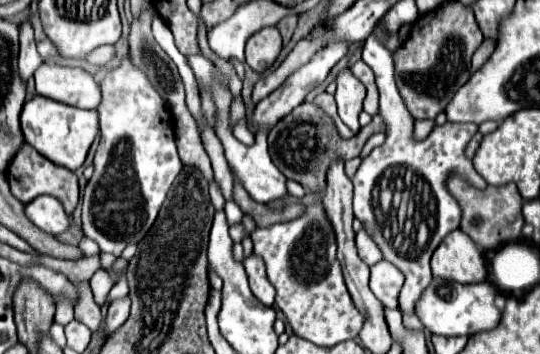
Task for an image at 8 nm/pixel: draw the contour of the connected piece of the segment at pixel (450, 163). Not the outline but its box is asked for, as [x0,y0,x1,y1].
[353,33,485,315]

